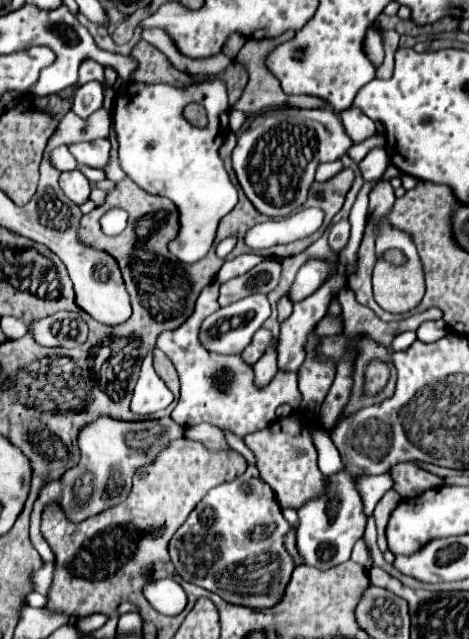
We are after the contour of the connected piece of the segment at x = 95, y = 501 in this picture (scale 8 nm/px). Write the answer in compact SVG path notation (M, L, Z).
M101 416L89 424L85 424L85 428L81 428L81 434L77 438L77 446L81 452L79 462L69 468L61 478L57 480L47 480L43 484L43 488L39 490L37 500L33 502L33 512L31 512L31 524L29 524L29 536L33 546L37 548L37 552L41 554L44 565L35 574L43 576L47 572L55 570L55 556L49 548L49 544L45 542L45 538L39 532L39 524L41 524L41 510L45 508L45 504L51 502L59 502L69 520L81 522L87 516L99 514L105 508L111 508L115 504L121 504L129 490L131 490L131 478L133 474L147 466L149 462L153 462L155 454L169 442L175 438L183 436L183 428L179 424L175 424L171 418L157 418L157 420L137 420L137 422L125 422L125 420L113 420L111 416Z

